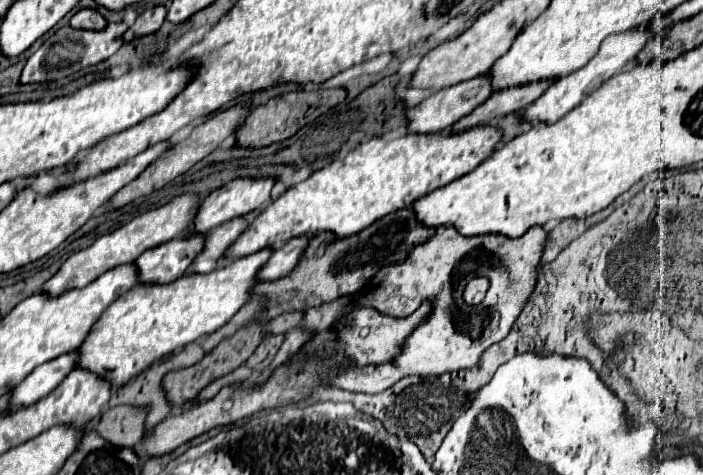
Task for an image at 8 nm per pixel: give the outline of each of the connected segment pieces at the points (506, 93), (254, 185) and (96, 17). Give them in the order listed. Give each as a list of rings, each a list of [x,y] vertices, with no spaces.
[[[538,80],[538,82],[528,82],[522,86],[512,86],[512,88],[494,92],[484,104],[480,104],[468,116],[464,116],[458,124],[454,124],[452,130],[464,130],[470,126],[488,124],[500,114],[510,114],[510,112],[522,110],[524,106],[538,100],[548,90],[550,84],[554,84],[554,80]]]
[[[268,176],[268,178],[236,178],[224,186],[220,186],[218,190],[210,192],[204,202],[200,204],[198,208],[198,214],[196,214],[196,220],[194,224],[190,226],[190,230],[196,230],[196,232],[208,232],[210,228],[214,226],[220,226],[222,222],[226,220],[232,220],[236,216],[244,216],[248,212],[254,212],[254,210],[262,210],[264,206],[268,206],[272,202],[270,198],[270,192],[272,192],[272,186],[276,184],[276,178]]]
[[[82,8],[78,10],[72,20],[70,20],[72,28],[92,28],[92,30],[100,30],[106,26],[106,20],[102,18],[102,14],[94,8]]]

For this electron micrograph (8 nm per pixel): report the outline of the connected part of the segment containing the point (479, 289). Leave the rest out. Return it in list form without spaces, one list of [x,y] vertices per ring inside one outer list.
[[[472,278],[464,288],[464,302],[466,304],[480,304],[486,296],[488,280],[486,278]]]

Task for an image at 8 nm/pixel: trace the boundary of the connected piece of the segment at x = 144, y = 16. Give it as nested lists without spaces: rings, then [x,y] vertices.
[[[162,4],[150,8],[150,10],[144,10],[144,12],[136,18],[136,22],[126,30],[124,40],[134,40],[134,38],[138,38],[138,36],[154,34],[154,32],[162,26],[164,18],[166,18],[166,8],[164,8]]]

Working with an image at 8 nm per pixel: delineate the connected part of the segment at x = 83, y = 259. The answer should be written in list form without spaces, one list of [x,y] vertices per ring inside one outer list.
[[[196,192],[180,194],[180,196],[172,198],[168,204],[164,204],[160,208],[152,208],[152,210],[132,218],[128,224],[120,226],[118,230],[100,236],[92,246],[72,254],[62,264],[62,268],[42,286],[42,290],[50,292],[50,294],[60,294],[64,290],[84,288],[86,284],[96,280],[106,270],[110,270],[114,266],[120,266],[124,262],[134,262],[134,258],[138,258],[138,254],[142,254],[144,250],[154,248],[154,246],[158,246],[162,242],[168,242],[172,238],[180,238],[182,232],[186,232],[186,226],[190,226],[190,218],[194,218],[194,206],[198,206],[198,202],[202,202],[202,198],[204,196],[200,196]]]

